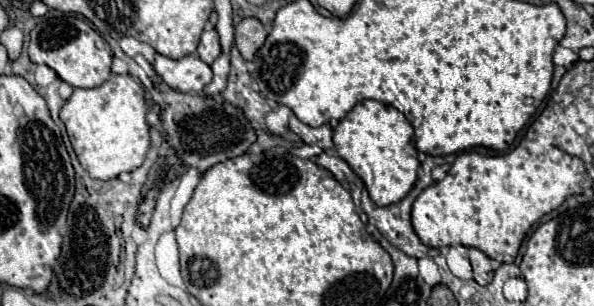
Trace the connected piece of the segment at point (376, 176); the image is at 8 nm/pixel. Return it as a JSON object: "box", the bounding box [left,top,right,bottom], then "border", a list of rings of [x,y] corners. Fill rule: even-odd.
{"box":[333,101,419,205],"border":[[[381,101],[357,103],[333,129],[333,145],[341,159],[365,181],[377,205],[391,205],[403,199],[417,179],[419,159],[413,143],[413,127],[401,111]]]}

